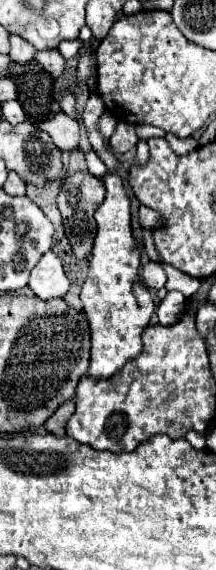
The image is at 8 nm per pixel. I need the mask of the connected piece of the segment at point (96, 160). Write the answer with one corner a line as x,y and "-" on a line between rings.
89,152
85,155
88,170
96,177
101,177
106,173
106,166
95,152

